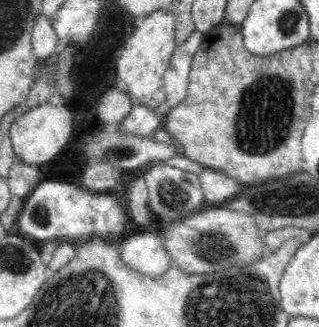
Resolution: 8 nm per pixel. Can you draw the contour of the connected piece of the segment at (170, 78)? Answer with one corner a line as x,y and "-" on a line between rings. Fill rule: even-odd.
190,36
184,44
177,46
172,54
170,67
163,79
164,89
167,90
165,109
176,108
186,98
193,58
199,50
198,37

